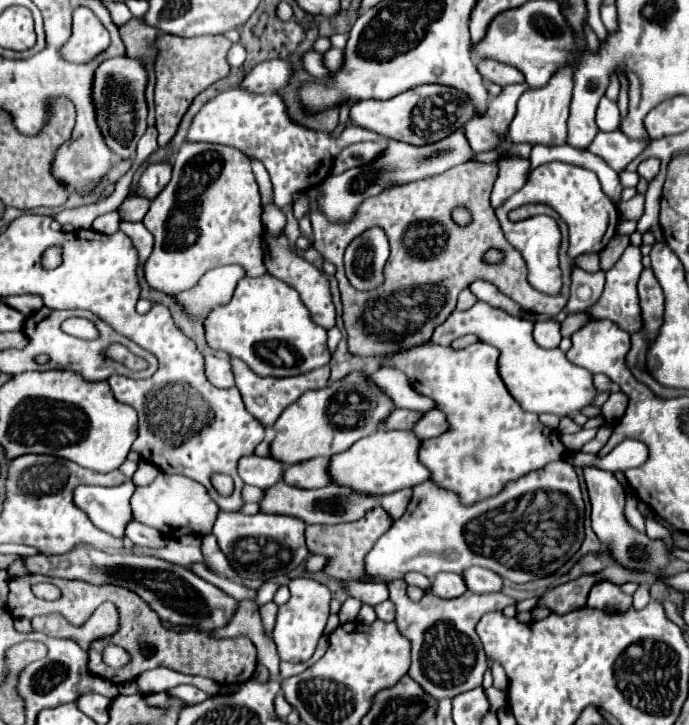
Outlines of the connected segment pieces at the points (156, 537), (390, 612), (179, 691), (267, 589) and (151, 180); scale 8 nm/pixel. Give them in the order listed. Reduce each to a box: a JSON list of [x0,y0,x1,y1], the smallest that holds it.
[[125,521,167,549],[375,601,395,621],[165,685,207,703],[257,581,277,605],[139,161,171,199]]

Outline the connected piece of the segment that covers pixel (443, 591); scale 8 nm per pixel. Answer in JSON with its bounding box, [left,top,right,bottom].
[431,573,467,599]

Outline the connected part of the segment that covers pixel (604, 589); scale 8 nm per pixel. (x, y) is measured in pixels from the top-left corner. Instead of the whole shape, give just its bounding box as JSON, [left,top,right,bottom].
[587,581,631,613]

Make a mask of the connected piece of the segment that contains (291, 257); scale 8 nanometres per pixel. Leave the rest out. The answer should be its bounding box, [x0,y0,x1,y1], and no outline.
[265,235,335,329]

